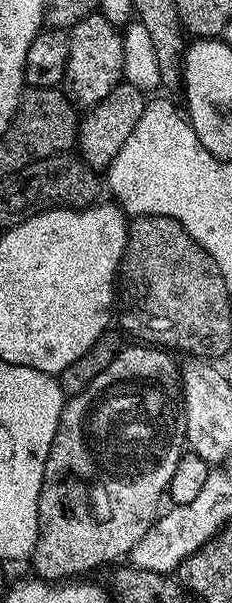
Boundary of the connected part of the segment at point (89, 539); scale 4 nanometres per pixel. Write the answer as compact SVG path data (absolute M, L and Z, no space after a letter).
M131 344L124 345L120 349L119 355L91 381L81 393L66 399L63 411L59 417L59 427L53 436L51 451L45 464L43 473L43 491L39 494L39 535L35 550L30 556L30 565L35 565L35 570L40 579L52 580L51 578L71 578L81 576L85 570L91 570L94 566L101 566L113 558L128 555L135 545L149 532L149 528L159 517L161 505L159 501L164 501L167 493L169 480L173 480L173 472L177 469L177 460L185 453L185 427L183 425L183 400L181 397L181 374L175 362L166 349L156 348L151 344Z

